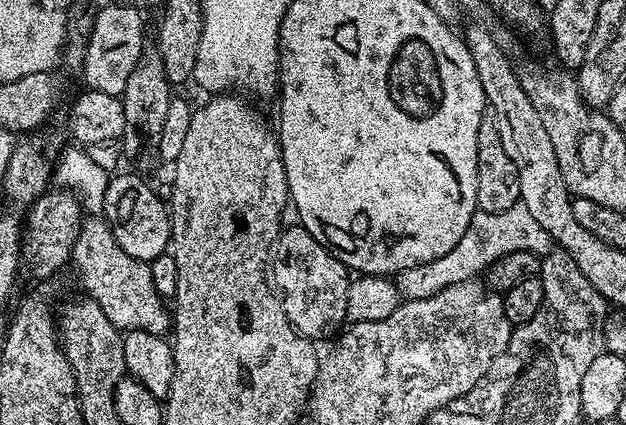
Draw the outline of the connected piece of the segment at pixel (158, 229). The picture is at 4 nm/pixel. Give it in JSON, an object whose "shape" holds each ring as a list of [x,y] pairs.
{"shape":[[[119,174],[110,179],[105,192],[103,209],[111,231],[121,248],[137,260],[150,264],[155,258],[168,253],[172,245],[171,211],[168,203],[155,194],[154,185],[135,174]]]}

